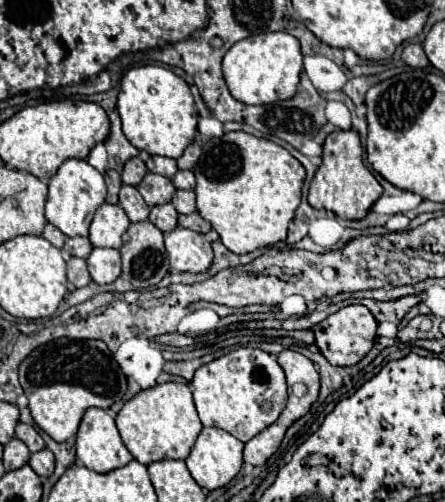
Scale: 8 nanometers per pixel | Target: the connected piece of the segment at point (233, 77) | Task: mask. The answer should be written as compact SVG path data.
M289 32L255 34L239 40L229 48L223 58L223 76L229 92L243 104L273 104L295 96L299 86L299 74L303 70L303 56L299 40Z

